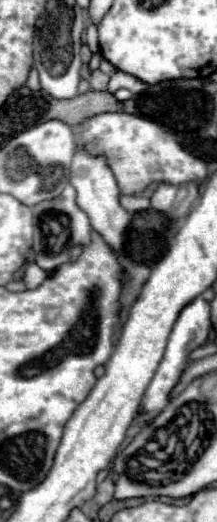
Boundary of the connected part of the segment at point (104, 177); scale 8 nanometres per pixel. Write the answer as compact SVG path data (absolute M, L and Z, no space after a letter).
M78 147L74 153L70 171L72 171L70 183L78 191L78 207L90 217L92 227L106 239L106 243L110 243L114 249L120 249L126 239L126 227L130 223L130 213L120 205L118 183L106 163L106 157L90 155L84 147Z

